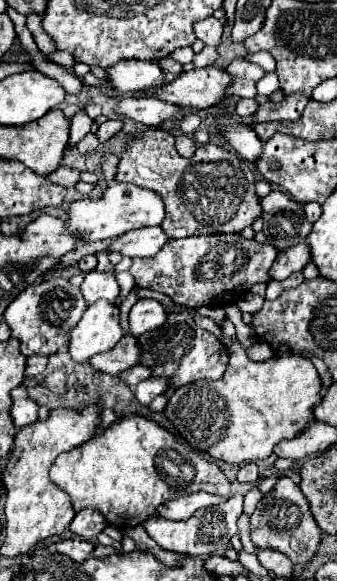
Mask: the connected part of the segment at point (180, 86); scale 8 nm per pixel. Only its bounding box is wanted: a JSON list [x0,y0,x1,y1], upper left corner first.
[142,66,230,110]

